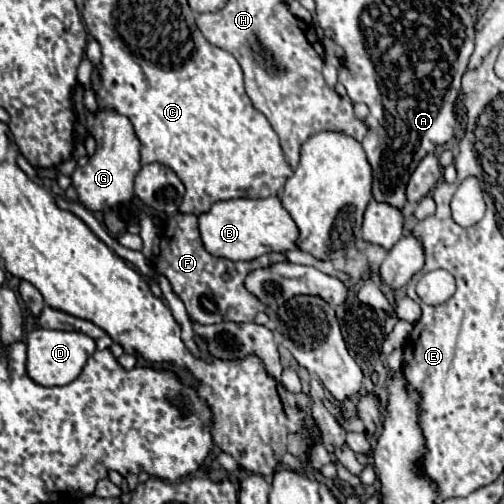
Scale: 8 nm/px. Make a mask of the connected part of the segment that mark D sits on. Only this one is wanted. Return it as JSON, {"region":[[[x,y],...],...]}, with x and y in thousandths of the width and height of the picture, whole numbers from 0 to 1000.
{"region":[[[77,649],[54,665],[54,740],[69,760],[85,768],[133,764],[157,748],[169,716],[185,704],[185,696],[188,696],[188,677],[165,661]]]}

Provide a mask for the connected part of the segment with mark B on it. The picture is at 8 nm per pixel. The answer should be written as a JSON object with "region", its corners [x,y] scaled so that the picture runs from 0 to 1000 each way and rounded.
{"region":[[[554,391],[431,399],[415,423],[395,427],[395,458],[407,494],[458,518],[502,518],[526,502],[569,502],[593,494],[593,454]]]}

